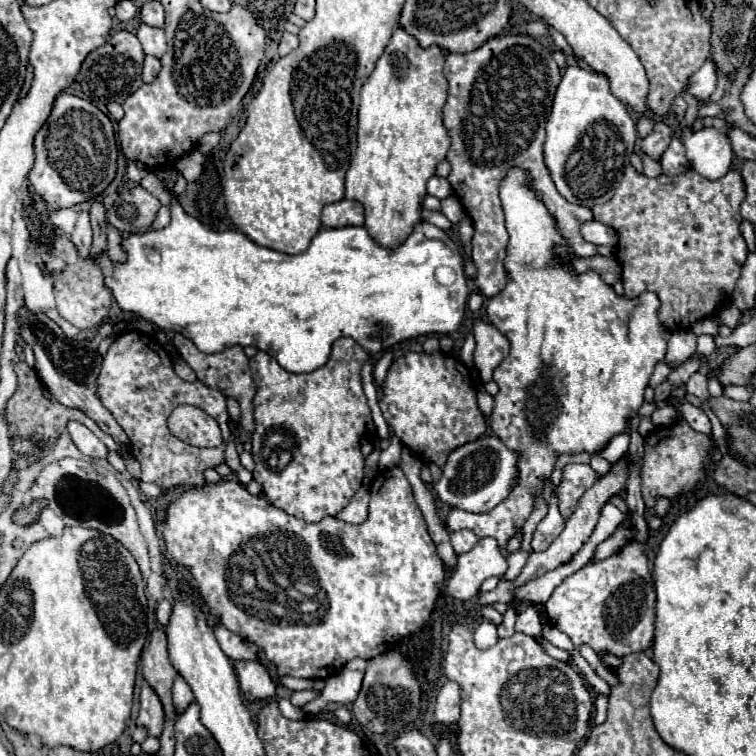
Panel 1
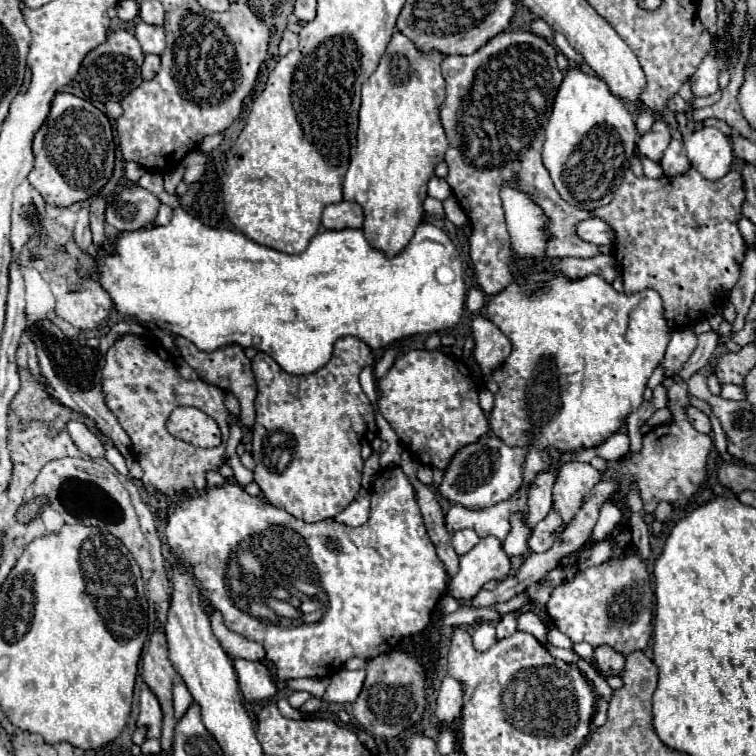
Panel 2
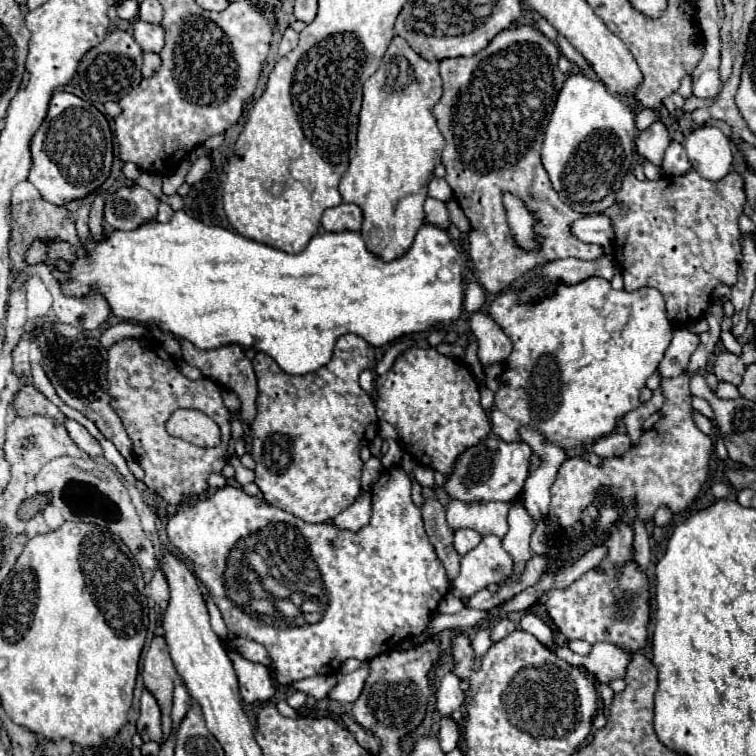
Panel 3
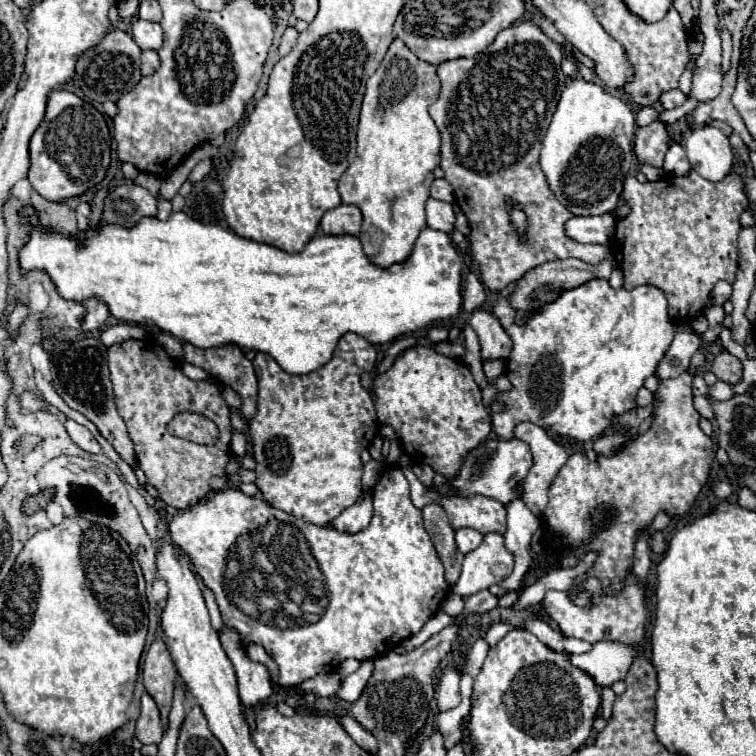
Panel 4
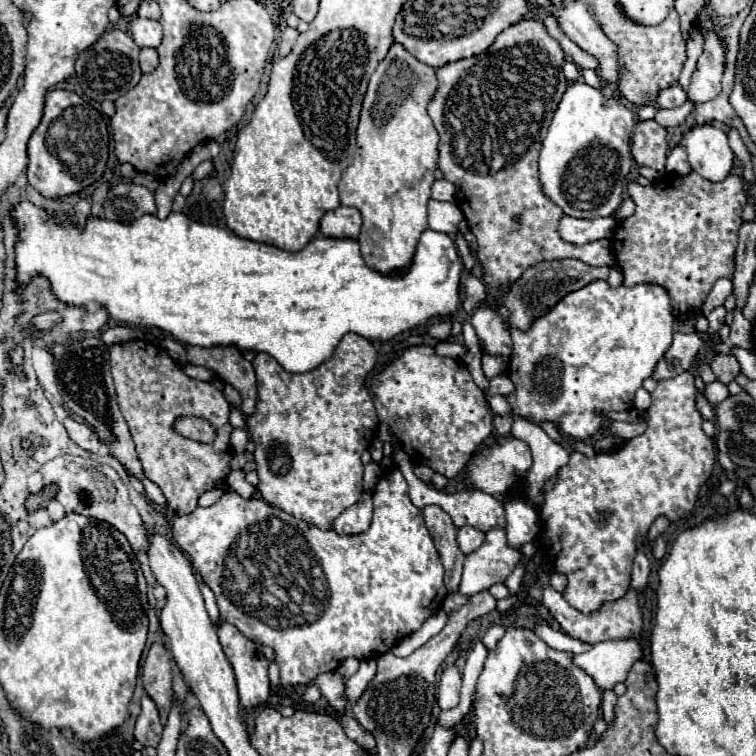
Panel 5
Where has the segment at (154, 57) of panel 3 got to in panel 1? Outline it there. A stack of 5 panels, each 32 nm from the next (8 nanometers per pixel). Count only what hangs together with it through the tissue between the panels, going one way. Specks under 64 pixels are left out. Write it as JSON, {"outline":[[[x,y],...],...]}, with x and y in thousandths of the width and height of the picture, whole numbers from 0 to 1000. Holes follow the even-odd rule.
{"outline":[[[193,74],[190,87],[188,87],[188,106],[201,108],[212,95],[212,79],[206,74]]]}

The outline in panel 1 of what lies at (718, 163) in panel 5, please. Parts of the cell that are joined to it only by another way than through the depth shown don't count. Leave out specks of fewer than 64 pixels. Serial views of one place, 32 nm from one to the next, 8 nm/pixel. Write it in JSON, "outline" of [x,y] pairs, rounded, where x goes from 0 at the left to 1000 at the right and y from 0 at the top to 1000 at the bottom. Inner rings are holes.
{"outline":[[[929,169],[905,183],[907,209],[915,222],[937,238],[955,235],[968,217],[968,193],[960,177],[947,169]]]}

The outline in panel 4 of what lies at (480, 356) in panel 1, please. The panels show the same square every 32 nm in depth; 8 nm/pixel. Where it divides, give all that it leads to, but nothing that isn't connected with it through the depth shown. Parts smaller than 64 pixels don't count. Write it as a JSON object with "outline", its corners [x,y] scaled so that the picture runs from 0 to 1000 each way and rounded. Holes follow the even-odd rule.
{"outline":[[[627,410],[622,421],[622,431],[630,437],[635,447],[638,474],[672,474],[677,463],[677,450],[664,434],[661,423],[646,410]]]}

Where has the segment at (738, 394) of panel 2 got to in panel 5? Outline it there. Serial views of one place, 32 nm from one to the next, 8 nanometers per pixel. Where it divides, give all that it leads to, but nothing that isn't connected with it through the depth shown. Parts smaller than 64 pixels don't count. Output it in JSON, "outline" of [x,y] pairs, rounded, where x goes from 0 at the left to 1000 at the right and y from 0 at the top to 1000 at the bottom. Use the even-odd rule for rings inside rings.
{"outline":[[[939,505],[939,508],[934,508],[929,524],[939,532],[942,540],[947,540],[947,534],[955,532],[955,529],[960,529],[966,521],[963,521],[960,508],[955,508],[955,505]]]}

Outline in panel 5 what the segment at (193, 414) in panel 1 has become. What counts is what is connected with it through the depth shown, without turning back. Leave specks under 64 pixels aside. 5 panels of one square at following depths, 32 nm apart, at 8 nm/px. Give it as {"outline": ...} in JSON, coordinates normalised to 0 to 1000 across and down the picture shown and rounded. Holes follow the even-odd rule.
{"outline":[[[257,550],[237,553],[230,561],[233,571],[238,571],[246,579],[262,582],[262,585],[280,585],[283,582],[283,566],[275,561],[275,557]]]}

